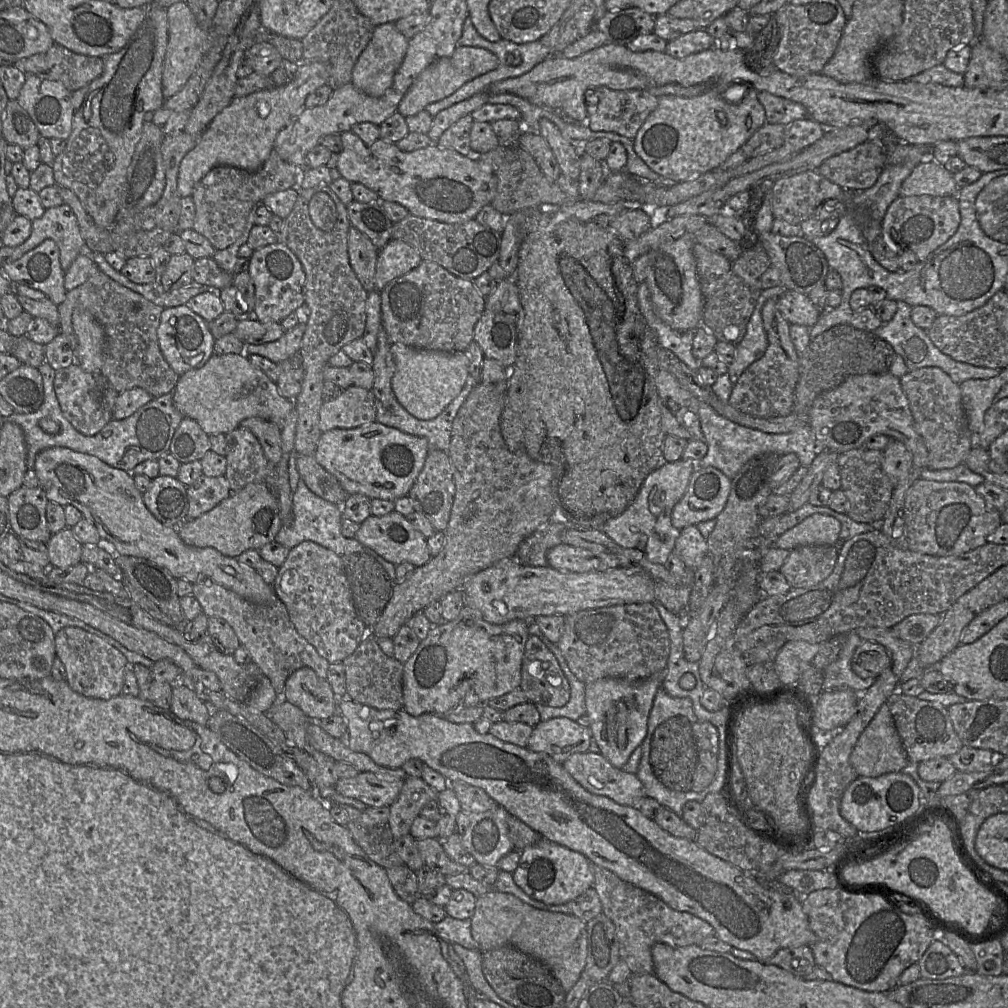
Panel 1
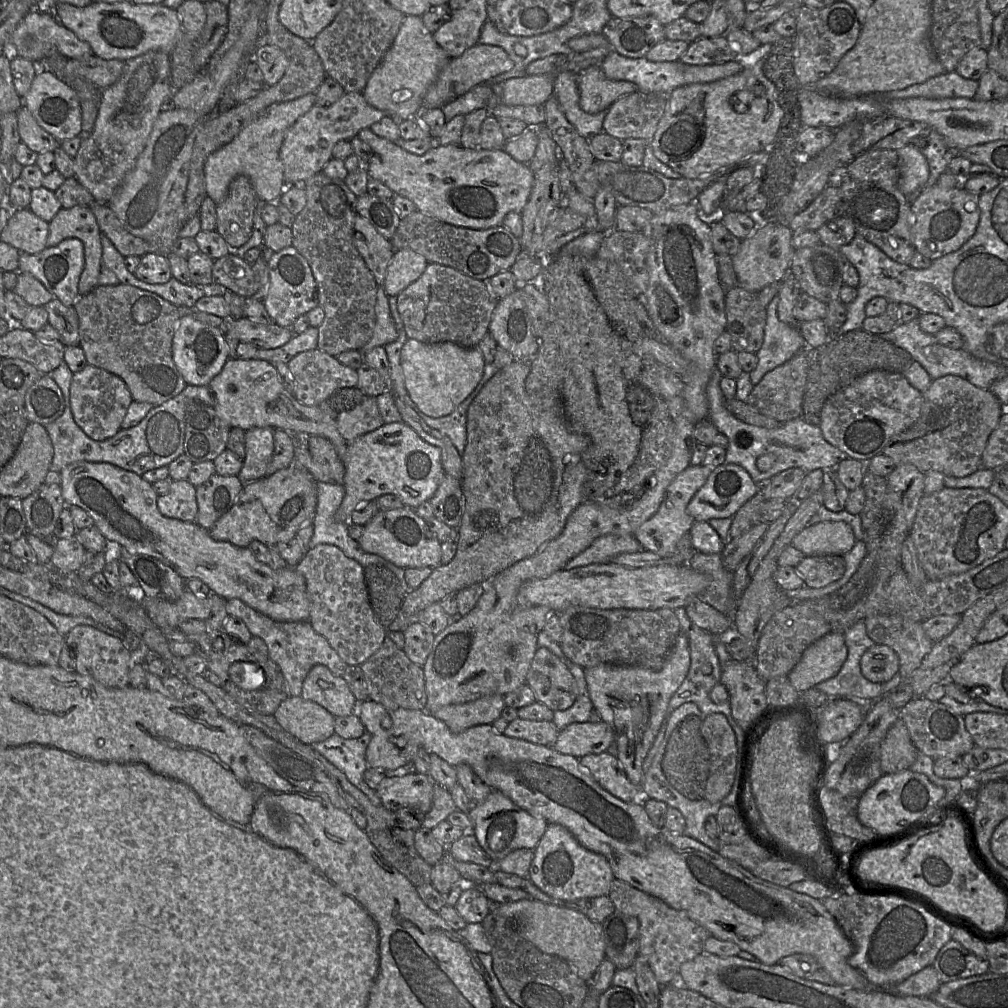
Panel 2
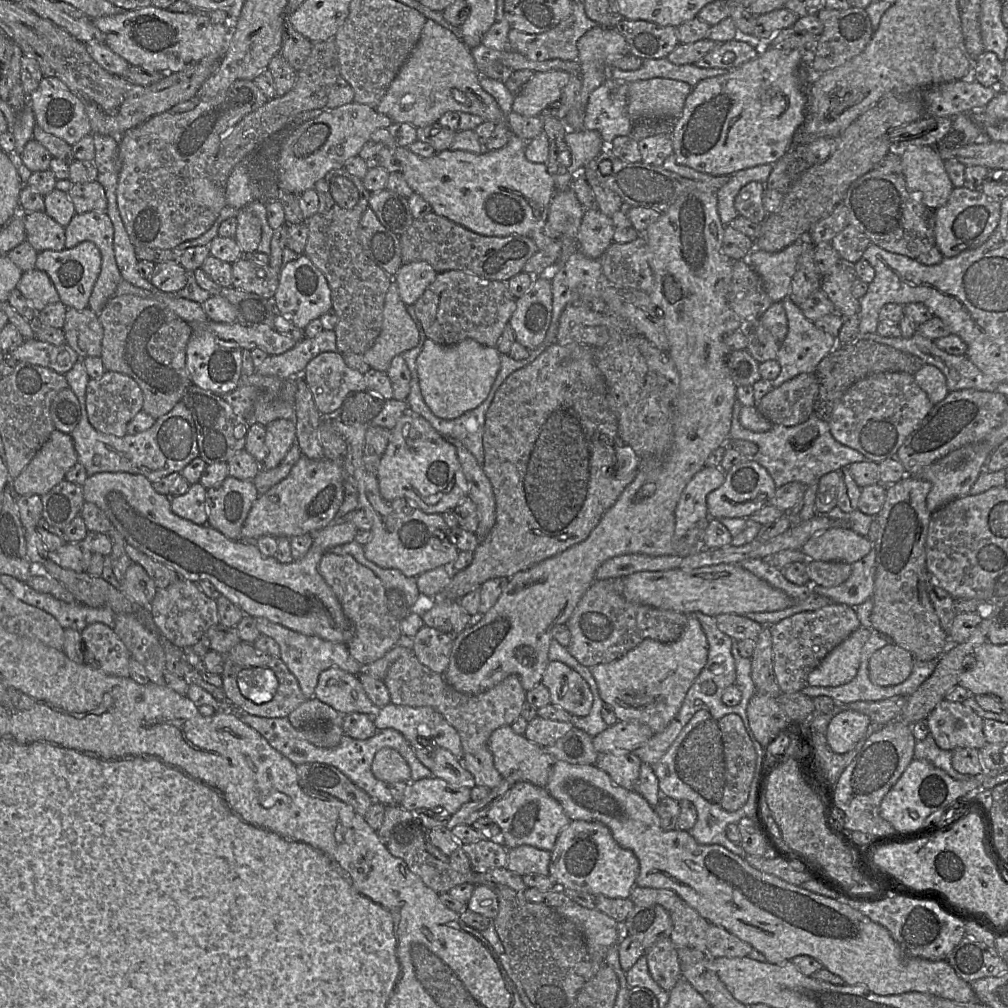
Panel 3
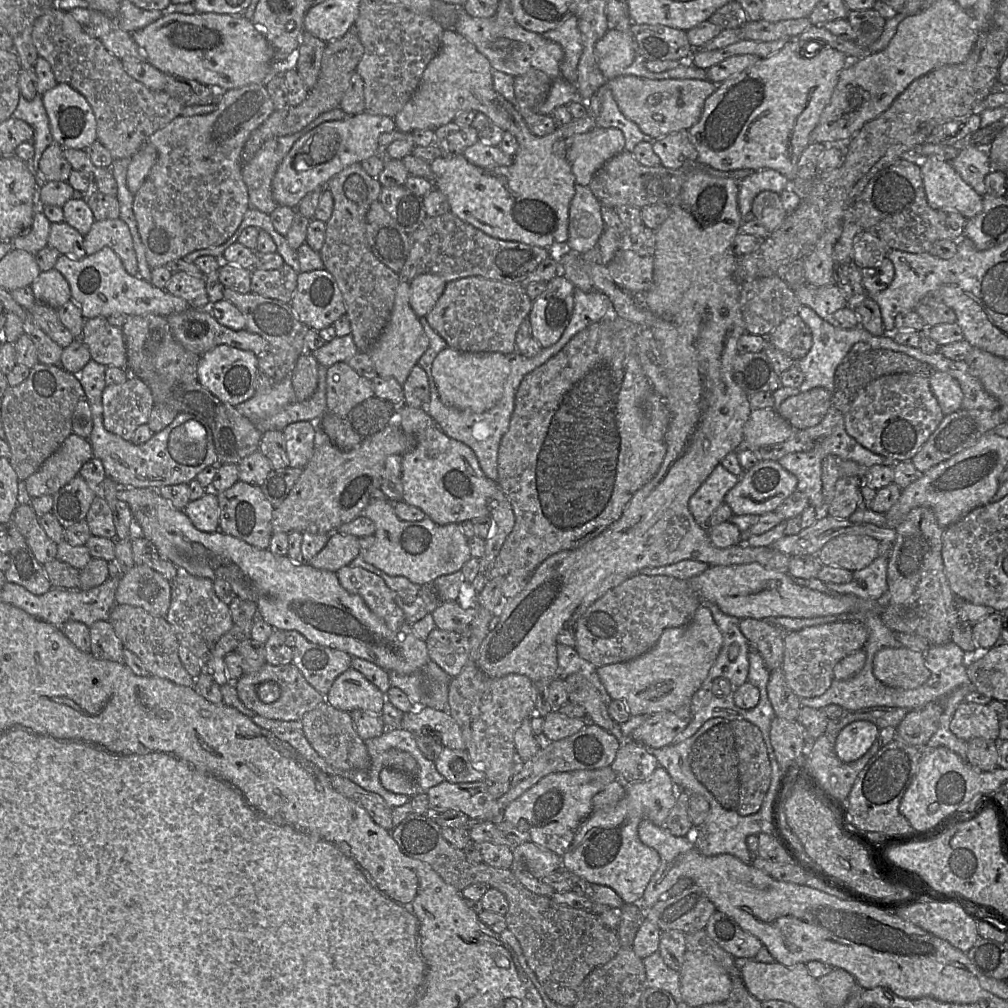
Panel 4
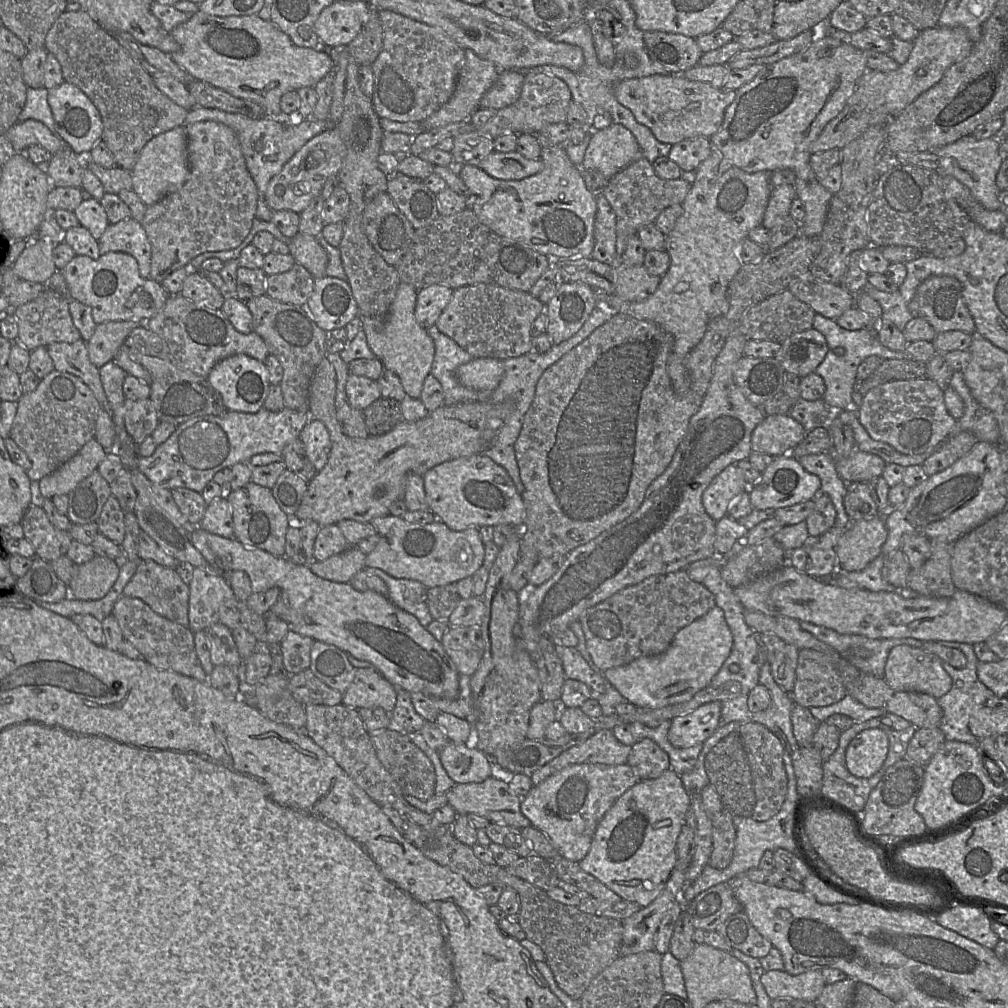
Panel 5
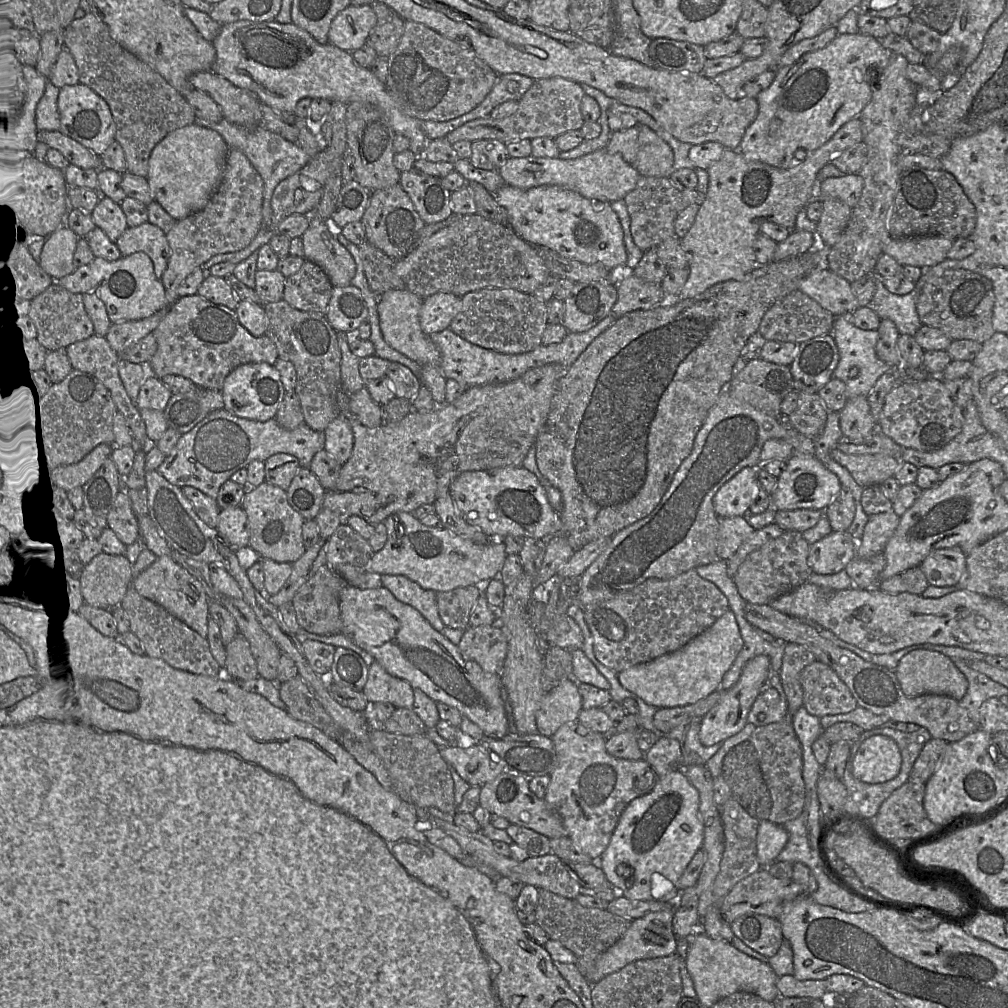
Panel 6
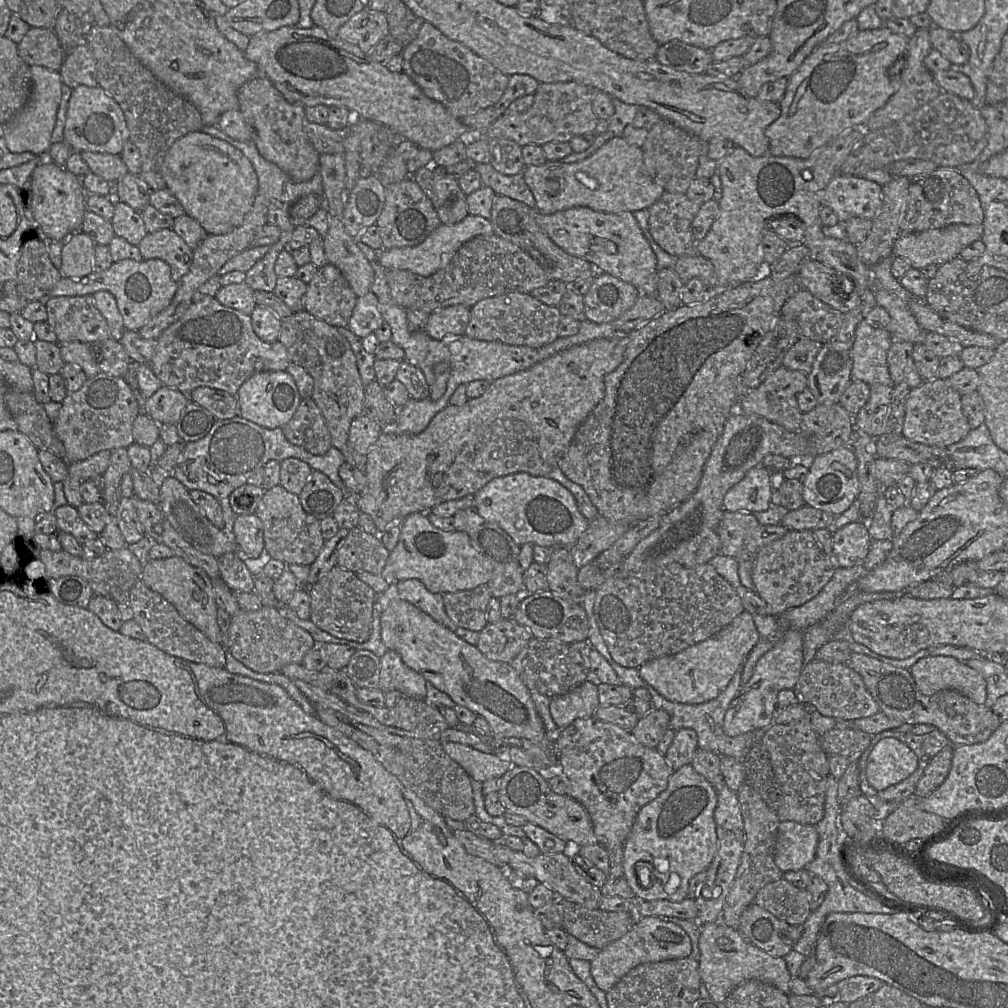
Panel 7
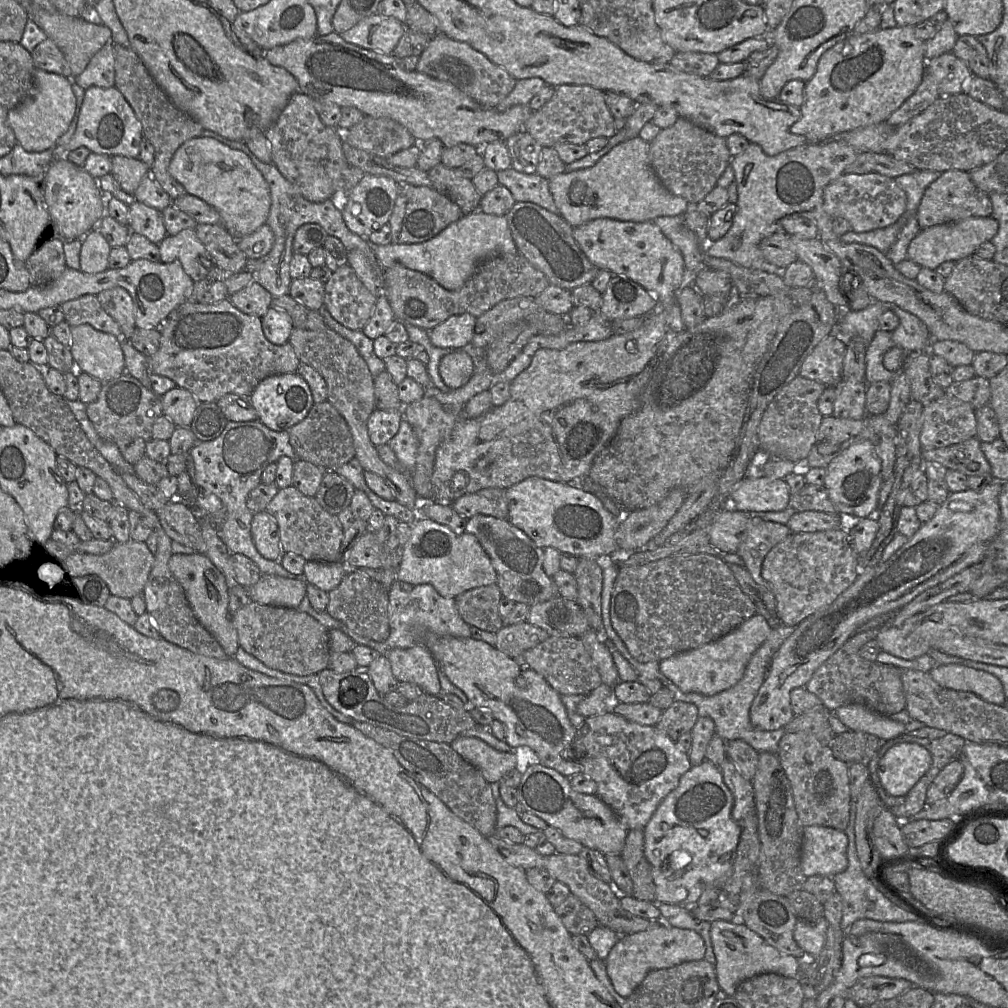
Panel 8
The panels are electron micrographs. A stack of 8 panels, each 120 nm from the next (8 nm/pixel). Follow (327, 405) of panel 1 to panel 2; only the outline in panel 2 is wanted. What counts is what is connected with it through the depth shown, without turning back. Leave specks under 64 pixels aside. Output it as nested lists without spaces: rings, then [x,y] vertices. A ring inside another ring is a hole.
[[[365,396],[352,409],[338,413],[335,420],[340,434],[348,443],[384,424],[376,398],[372,396]]]

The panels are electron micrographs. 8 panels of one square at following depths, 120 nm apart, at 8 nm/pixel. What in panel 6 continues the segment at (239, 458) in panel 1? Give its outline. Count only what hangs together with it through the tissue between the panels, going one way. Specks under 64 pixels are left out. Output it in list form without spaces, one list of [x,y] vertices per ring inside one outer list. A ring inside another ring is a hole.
[[[339,416],[323,431],[324,447],[330,456],[341,464],[345,463],[352,454],[354,432],[349,419]]]

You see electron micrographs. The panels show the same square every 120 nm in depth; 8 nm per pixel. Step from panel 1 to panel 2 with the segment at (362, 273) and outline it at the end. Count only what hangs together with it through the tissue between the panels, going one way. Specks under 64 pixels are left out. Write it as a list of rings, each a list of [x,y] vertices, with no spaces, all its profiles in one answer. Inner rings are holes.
[[[362,216],[355,217],[353,231],[354,246],[372,272],[378,287],[381,287],[395,249],[391,241],[378,233]]]

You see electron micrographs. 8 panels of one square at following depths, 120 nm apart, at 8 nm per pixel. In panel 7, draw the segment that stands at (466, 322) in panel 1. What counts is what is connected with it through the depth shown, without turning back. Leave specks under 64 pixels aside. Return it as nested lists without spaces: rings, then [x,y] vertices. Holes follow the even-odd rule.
[[[509,292],[482,299],[472,306],[465,335],[471,339],[498,341],[508,345],[542,347],[558,338],[561,316],[558,307],[544,304],[531,294]]]

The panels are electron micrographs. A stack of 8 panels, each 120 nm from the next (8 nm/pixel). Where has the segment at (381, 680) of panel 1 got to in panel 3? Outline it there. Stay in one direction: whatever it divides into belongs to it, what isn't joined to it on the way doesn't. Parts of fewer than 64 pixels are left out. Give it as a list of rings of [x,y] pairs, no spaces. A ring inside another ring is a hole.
[[[412,653],[398,658],[382,680],[395,705],[436,708],[447,682],[442,674],[430,670]]]

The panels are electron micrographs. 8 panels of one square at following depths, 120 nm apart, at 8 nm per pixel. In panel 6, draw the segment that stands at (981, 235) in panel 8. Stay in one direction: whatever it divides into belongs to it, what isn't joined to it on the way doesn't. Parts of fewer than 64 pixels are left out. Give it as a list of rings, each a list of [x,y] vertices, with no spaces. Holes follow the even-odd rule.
[[[915,236],[888,239],[883,250],[902,266],[931,267],[947,259],[953,243],[943,236]]]

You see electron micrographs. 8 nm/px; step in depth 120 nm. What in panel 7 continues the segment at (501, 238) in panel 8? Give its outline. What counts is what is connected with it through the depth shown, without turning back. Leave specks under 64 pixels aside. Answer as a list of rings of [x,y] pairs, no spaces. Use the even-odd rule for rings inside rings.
[[[468,214],[458,223],[439,225],[425,240],[416,246],[381,249],[378,251],[378,257],[380,264],[386,270],[406,270],[428,277],[447,266],[455,253],[469,240],[477,236],[492,235],[494,233],[490,219]]]

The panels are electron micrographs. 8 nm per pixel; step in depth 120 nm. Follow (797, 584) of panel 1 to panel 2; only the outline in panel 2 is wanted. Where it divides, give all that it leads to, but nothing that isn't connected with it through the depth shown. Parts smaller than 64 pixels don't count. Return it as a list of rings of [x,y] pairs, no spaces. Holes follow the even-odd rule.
[[[814,555],[805,556],[795,569],[805,586],[821,588],[839,580],[846,566],[840,555]]]

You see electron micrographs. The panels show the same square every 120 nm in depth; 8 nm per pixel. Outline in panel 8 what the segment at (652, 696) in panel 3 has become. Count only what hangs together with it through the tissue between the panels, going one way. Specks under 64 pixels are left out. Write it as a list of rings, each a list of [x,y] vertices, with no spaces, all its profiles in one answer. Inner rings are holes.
[[[755,614],[726,635],[659,662],[661,673],[682,692],[714,695],[734,686],[743,676],[746,665],[765,641],[772,627],[763,616]]]

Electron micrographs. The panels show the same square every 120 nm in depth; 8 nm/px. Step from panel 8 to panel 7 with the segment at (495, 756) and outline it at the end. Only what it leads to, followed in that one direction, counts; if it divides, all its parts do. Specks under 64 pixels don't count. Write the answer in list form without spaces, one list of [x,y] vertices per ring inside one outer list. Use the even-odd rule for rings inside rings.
[[[443,743],[444,751],[472,780],[483,783],[503,776],[514,765],[502,754],[489,754],[460,743]]]

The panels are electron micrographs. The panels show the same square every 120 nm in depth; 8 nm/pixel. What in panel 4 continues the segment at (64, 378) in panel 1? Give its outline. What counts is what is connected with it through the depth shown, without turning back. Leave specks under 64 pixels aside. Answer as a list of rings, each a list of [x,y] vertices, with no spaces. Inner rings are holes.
[[[129,376],[122,384],[106,385],[102,393],[103,426],[131,441],[136,428],[148,424],[153,405],[149,387],[136,376]]]

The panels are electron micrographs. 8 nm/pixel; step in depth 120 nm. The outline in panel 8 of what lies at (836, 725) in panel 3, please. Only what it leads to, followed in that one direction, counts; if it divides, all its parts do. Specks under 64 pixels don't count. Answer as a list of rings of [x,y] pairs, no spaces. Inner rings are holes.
[[[898,743],[880,758],[877,775],[881,786],[890,796],[905,796],[931,764],[931,754],[926,748],[915,743]]]

